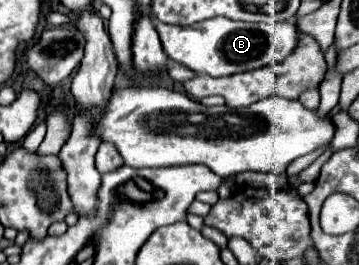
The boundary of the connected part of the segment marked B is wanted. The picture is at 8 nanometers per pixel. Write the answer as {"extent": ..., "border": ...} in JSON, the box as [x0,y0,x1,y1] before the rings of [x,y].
{"extent":[156,16,298,78],"border":[[[216,16],[186,28],[156,22],[156,32],[160,34],[162,48],[170,60],[188,66],[196,74],[208,74],[214,78],[282,62],[298,46],[298,28],[292,22],[252,24]]]}

